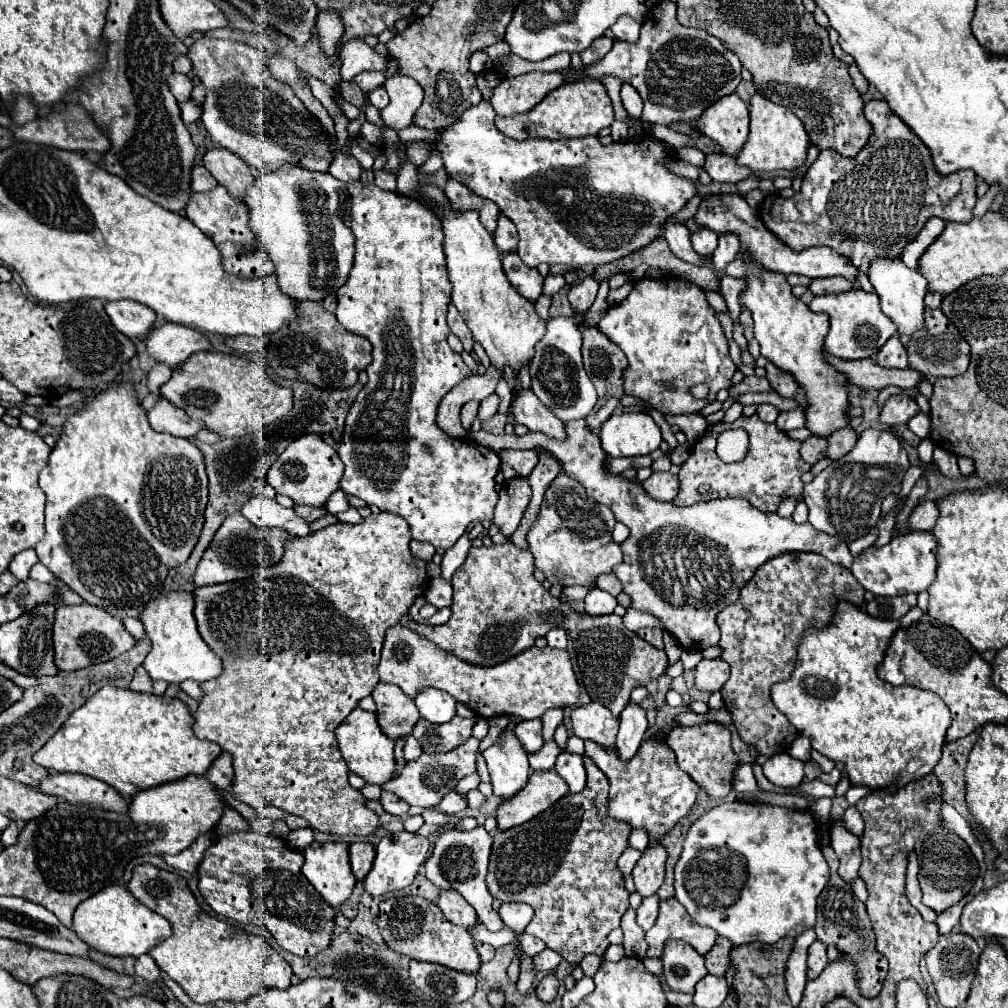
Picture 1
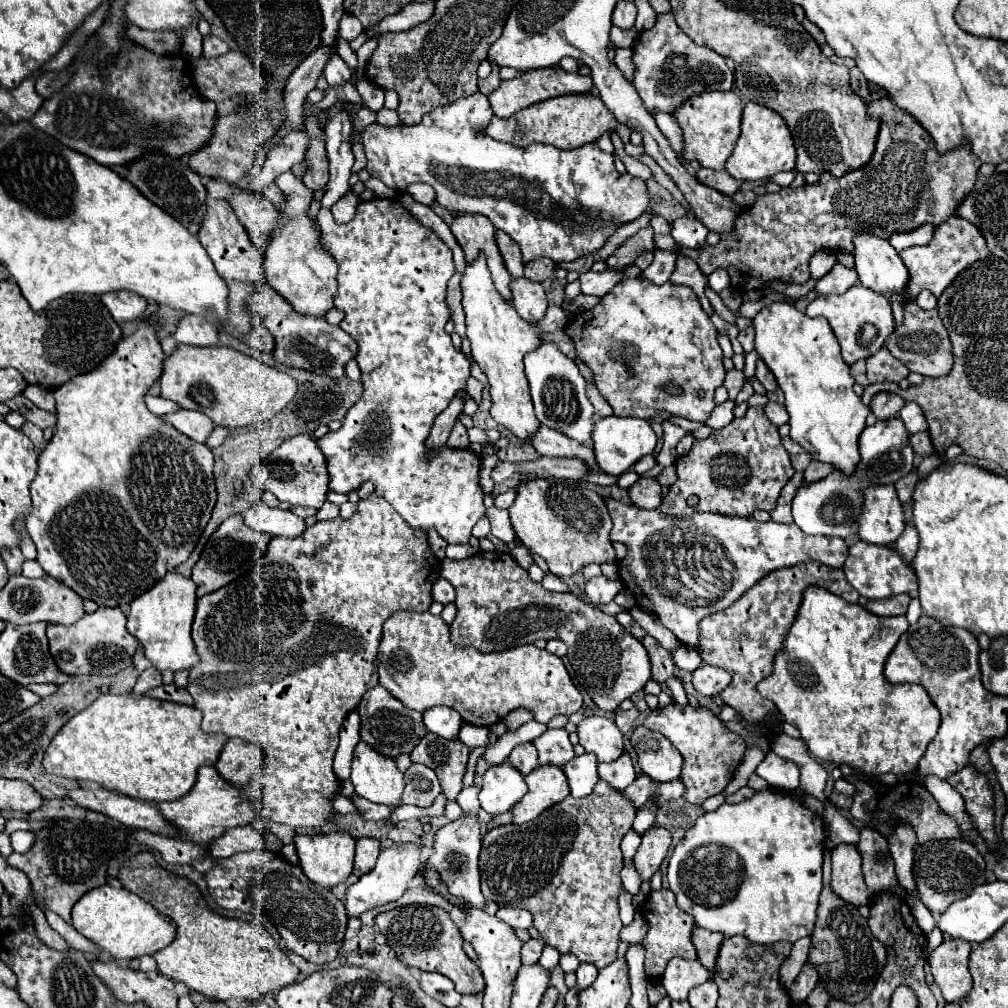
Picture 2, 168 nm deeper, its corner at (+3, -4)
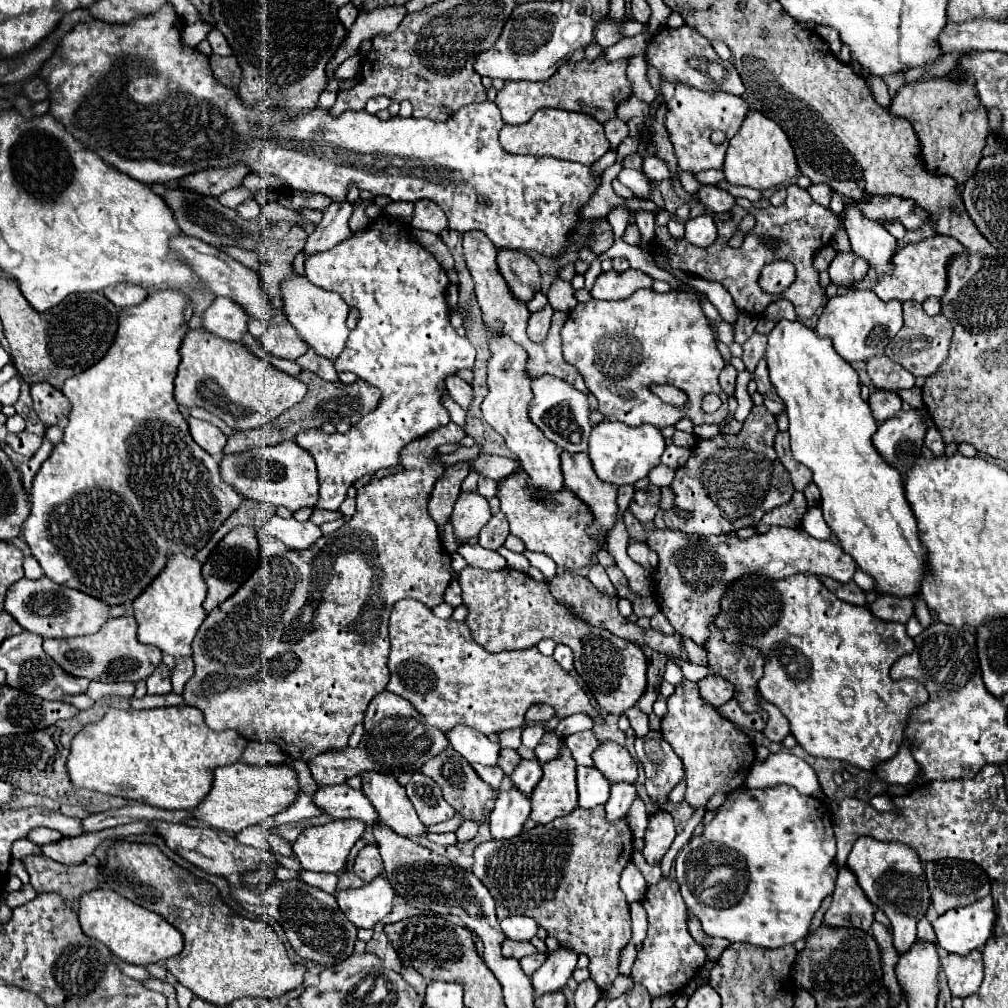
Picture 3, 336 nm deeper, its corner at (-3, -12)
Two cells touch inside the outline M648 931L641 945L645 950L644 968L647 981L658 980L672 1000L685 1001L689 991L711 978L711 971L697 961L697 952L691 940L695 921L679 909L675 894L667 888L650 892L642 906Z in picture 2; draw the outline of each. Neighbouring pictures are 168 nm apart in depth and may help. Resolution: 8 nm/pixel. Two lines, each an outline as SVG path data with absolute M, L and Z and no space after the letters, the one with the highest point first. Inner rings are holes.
M669 887L651 891L642 906L642 913L648 923L648 931L641 943L645 950L644 968L648 982L659 981L672 958L697 960L697 952L691 940L695 921L692 916L679 909L675 894Z
M672 958L666 966L666 970L659 979L661 985L672 1000L685 1001L688 999L689 991L711 978L708 971L697 960Z

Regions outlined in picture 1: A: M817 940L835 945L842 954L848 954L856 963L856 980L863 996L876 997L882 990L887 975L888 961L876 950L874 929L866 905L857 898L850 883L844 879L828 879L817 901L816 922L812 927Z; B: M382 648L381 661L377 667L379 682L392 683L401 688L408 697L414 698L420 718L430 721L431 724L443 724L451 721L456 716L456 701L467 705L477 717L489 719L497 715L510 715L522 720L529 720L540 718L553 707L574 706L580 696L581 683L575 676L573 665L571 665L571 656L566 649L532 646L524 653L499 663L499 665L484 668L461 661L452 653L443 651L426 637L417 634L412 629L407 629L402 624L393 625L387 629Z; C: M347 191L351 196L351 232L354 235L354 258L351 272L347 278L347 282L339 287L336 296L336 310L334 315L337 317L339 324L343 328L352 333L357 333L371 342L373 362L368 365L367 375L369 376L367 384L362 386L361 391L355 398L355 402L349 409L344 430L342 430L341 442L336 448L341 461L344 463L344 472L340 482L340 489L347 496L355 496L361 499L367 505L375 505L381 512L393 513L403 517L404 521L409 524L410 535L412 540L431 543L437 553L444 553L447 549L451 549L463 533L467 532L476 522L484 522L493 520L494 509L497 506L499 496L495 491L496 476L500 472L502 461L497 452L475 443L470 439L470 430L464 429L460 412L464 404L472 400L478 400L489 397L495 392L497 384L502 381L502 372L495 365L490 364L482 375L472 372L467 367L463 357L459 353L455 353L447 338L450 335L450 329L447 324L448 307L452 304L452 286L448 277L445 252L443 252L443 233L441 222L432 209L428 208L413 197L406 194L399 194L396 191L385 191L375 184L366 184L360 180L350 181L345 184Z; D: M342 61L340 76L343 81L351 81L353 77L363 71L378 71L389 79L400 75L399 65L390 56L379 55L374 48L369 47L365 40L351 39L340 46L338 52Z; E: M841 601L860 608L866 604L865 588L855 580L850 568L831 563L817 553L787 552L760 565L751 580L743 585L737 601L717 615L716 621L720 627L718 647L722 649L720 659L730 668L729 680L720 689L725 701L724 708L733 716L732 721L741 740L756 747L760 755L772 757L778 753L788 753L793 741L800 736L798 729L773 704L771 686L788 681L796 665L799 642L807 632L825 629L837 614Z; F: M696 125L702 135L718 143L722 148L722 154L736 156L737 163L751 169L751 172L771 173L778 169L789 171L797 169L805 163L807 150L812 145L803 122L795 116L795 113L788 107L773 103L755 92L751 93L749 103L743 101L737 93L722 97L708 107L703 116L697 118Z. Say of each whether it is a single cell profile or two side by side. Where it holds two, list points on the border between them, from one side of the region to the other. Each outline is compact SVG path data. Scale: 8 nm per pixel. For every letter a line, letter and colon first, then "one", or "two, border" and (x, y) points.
A: one
B: two, border (414, 698), (414, 695), (421, 688), (433, 687), (447, 692), (456, 700)
C: two, border (471, 371), (442, 397), (435, 415), (436, 424), (449, 435), (456, 438), (467, 437)
D: one
E: one
F: two, border (747, 103), (749, 131), (746, 141), (737, 156)

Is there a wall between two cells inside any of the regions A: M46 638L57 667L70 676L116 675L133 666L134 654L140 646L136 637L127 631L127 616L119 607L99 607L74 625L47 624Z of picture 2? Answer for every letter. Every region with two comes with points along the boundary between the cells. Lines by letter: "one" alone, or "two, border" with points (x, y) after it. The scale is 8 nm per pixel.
A: one

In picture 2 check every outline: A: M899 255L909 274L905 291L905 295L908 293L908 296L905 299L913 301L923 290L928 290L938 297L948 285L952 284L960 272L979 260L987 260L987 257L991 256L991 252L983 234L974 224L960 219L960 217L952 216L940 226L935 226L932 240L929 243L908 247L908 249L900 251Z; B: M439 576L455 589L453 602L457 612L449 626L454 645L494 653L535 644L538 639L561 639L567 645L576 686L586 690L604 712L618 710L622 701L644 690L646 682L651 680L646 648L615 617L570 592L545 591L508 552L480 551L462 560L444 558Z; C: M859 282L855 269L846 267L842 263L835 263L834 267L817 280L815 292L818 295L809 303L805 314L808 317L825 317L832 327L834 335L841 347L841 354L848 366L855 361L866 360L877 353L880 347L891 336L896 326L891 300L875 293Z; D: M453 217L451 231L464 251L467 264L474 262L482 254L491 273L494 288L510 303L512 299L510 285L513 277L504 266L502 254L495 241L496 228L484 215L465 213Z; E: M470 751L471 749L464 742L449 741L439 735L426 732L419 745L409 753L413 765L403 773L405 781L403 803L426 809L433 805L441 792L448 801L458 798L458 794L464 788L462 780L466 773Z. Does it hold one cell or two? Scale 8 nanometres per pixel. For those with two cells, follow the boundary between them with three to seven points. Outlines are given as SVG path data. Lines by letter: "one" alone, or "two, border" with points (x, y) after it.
A: one
B: one
C: two, border (858, 283), (837, 294), (820, 294), (818, 296)
D: one
E: two, border (413, 763), (417, 762), (429, 766), (437, 777), (442, 791)

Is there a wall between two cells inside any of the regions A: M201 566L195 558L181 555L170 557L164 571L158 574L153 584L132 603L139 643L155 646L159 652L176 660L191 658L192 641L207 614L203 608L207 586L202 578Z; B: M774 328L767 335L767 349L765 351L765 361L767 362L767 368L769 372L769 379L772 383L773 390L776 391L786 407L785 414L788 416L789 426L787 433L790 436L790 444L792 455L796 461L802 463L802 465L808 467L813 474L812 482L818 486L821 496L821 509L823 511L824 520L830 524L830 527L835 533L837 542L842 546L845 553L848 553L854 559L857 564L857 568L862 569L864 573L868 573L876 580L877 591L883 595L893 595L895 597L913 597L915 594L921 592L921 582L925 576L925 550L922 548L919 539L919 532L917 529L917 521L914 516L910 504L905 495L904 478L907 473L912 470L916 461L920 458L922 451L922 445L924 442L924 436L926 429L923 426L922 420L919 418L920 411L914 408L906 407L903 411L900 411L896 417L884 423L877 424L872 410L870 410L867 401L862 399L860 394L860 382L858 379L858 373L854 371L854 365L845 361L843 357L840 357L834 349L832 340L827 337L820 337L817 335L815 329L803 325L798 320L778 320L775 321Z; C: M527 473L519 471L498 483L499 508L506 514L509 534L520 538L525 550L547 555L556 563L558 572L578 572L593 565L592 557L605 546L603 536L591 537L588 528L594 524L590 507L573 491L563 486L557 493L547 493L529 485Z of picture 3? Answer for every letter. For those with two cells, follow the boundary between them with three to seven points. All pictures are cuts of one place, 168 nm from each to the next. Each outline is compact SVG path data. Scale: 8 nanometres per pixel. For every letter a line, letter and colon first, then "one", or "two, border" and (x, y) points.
A: one
B: two, border (879, 424), (871, 436), (871, 443), (879, 456), (903, 479)
C: one

